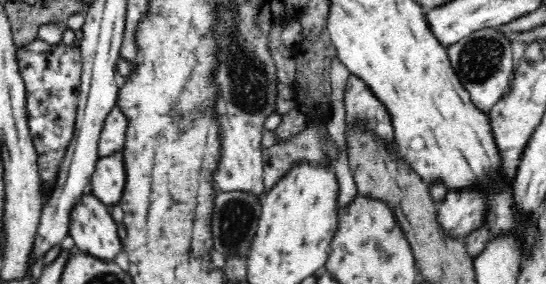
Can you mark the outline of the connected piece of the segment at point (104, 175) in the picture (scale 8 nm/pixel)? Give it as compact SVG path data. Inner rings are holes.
M119 151L116 155L98 159L89 190L107 207L116 205L122 198L125 181L126 172L122 163L122 152Z

